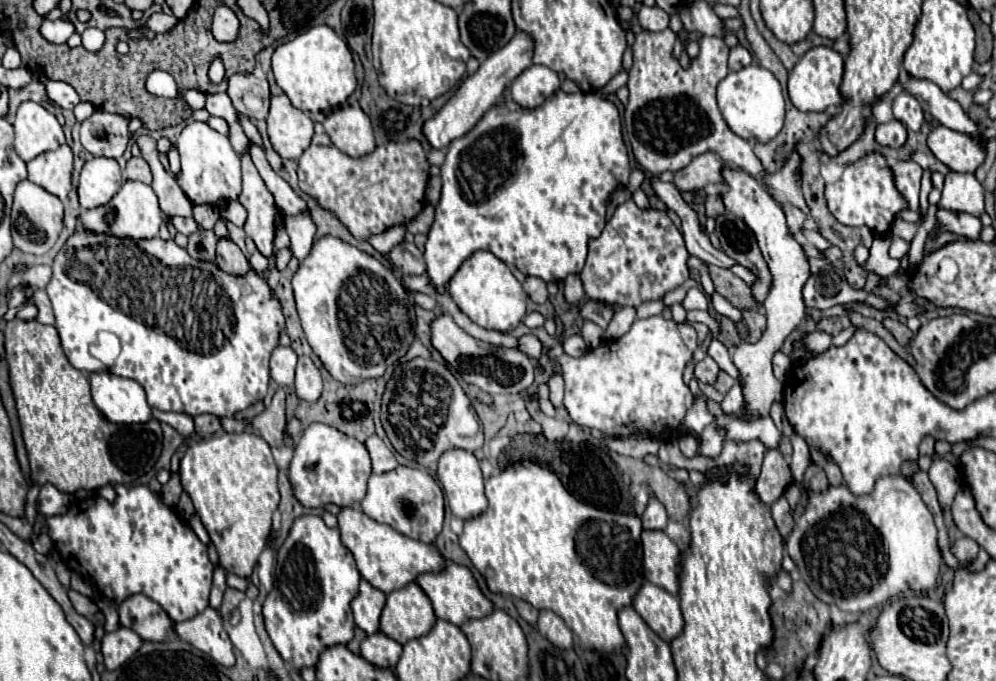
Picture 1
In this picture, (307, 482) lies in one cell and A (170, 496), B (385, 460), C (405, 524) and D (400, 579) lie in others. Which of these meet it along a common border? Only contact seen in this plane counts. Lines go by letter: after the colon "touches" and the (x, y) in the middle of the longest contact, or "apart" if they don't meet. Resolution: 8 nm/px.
A: apart
B: touches (369, 457)
C: touches (366, 490)
D: touches (351, 507)

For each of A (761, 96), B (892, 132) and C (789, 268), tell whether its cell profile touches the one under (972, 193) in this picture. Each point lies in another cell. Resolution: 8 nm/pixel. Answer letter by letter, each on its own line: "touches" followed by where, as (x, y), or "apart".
A: apart
B: apart
C: apart

